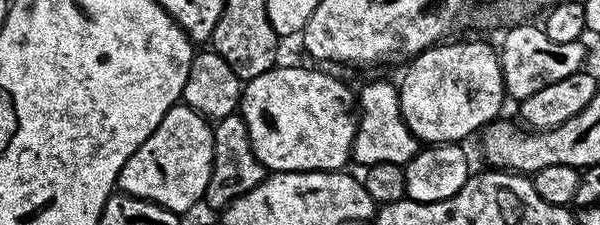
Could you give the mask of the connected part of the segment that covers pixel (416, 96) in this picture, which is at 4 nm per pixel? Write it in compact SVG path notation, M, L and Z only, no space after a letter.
M462 40L459 44L439 42L433 48L418 53L409 61L410 69L400 79L398 97L400 110L408 130L423 145L457 144L466 142L470 135L481 133L491 120L499 119L502 100L507 99L506 87L502 81L502 67L498 52L482 40Z

